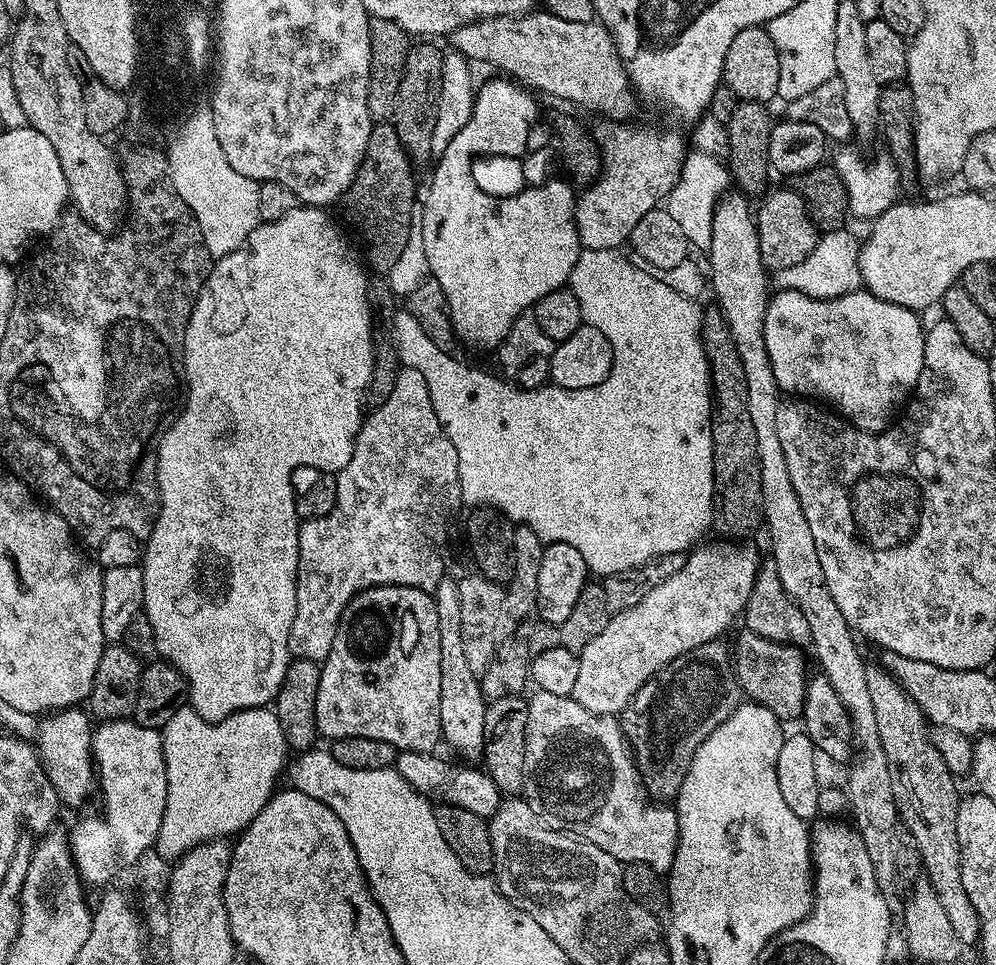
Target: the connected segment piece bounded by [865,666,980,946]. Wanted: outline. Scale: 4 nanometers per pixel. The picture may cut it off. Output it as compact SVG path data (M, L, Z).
M883 666L865 667L866 686L870 690L870 702L874 704L874 722L878 730L878 738L882 750L888 759L892 785L894 786L894 802L899 823L914 834L914 842L918 842L918 850L924 863L922 872L934 886L934 894L938 894L938 902L942 902L946 910L946 918L954 926L954 934L958 934L961 945L975 945L980 939L980 919L978 910L966 894L966 886L962 886L962 862L958 846L958 806L962 799L961 793L956 793L957 777L948 769L947 762L938 752L930 731L930 722L924 717L924 712L902 690L900 683L887 672Z

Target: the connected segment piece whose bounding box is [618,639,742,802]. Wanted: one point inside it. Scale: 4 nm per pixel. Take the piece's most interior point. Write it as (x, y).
(670, 715)

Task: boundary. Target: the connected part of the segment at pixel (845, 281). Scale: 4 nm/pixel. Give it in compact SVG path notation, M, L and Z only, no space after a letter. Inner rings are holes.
M838 226L832 232L823 233L817 239L814 250L789 268L781 268L775 273L774 284L780 290L794 290L806 294L810 298L829 300L845 296L861 287L860 278L860 245L844 226ZM777 284L777 285L776 285Z

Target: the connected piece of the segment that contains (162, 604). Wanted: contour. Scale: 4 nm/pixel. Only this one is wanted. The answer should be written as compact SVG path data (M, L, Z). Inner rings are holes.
M298 206L290 210L277 220L269 220L256 225L254 231L246 238L246 242L238 250L219 257L213 263L212 270L208 274L208 280L202 286L202 290L196 299L194 310L190 314L189 324L186 326L184 340L184 383L186 385L186 399L184 410L176 417L176 420L166 430L166 434L160 443L158 458L156 459L156 477L158 478L158 490L160 491L160 509L156 515L156 521L152 527L152 533L142 544L142 586L144 587L143 615L148 617L150 626L154 626L154 638L156 639L156 651L167 663L173 664L184 676L186 685L186 696L190 701L190 707L196 711L204 720L224 720L230 714L250 710L251 708L263 708L271 705L276 699L278 690L284 684L290 663L288 651L288 639L296 613L296 575L298 574L298 534L302 523L296 515L296 503L292 493L292 475L296 468L304 464L315 464L317 466L332 466L336 464L337 469L344 468L346 462L350 462L350 454L354 454L354 442L360 429L361 423L366 415L366 389L368 379L372 376L372 353L374 351L374 321L372 311L368 305L368 282L369 273L366 271L365 261L361 253L352 249L352 244L340 233L340 228L327 216L325 209L320 206Z

